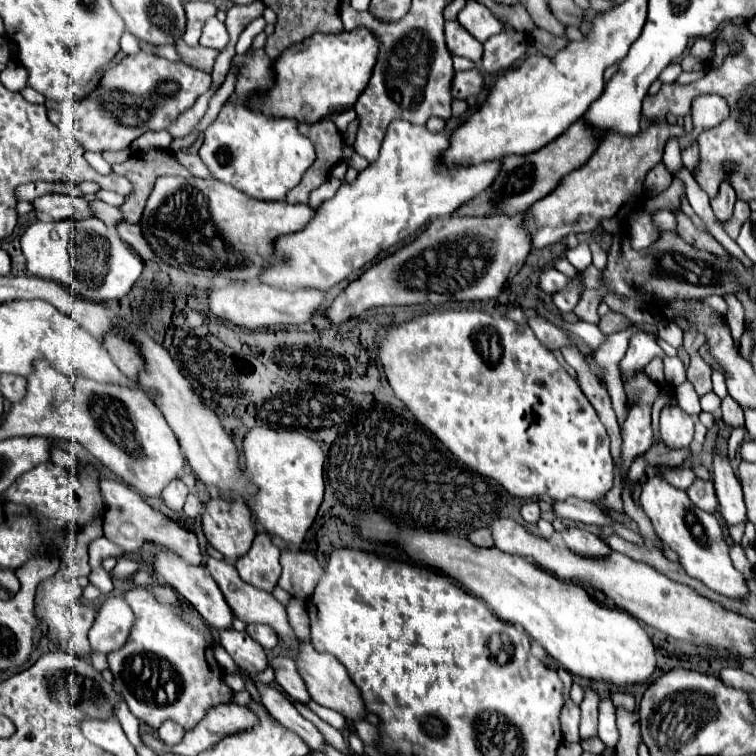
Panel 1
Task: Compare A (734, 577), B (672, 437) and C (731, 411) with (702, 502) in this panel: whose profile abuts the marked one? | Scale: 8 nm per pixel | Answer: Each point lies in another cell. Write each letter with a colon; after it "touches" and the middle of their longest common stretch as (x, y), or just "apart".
A: touches (696, 505)
B: apart
C: apart

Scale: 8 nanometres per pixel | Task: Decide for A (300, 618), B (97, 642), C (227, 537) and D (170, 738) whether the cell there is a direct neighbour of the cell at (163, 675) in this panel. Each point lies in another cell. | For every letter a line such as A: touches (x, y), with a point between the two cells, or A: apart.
A: apart
B: touches (130, 627)
C: apart
D: touches (175, 723)

